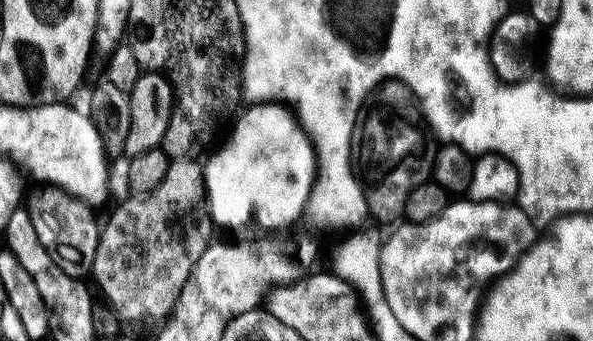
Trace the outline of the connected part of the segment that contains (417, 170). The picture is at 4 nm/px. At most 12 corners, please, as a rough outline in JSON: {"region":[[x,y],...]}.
{"region":[[381,82],[353,128],[370,218],[389,221],[432,174],[412,88]]}

